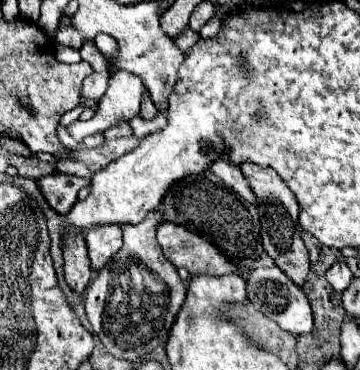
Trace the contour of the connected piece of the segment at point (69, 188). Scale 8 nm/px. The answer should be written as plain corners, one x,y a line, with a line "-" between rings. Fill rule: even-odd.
51,173
39,179
39,191
43,193
49,207
59,215
69,213
77,201
77,191
83,185
89,185
89,181
79,177
63,177
63,173

